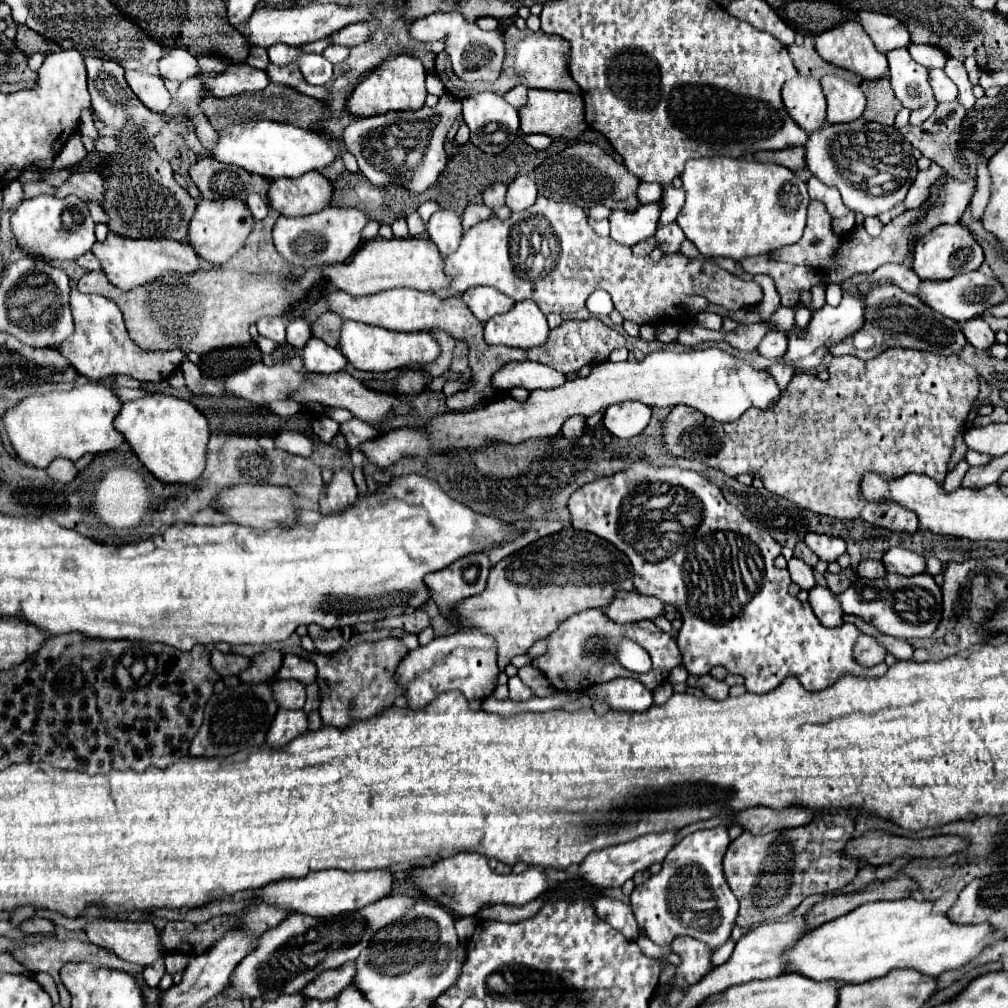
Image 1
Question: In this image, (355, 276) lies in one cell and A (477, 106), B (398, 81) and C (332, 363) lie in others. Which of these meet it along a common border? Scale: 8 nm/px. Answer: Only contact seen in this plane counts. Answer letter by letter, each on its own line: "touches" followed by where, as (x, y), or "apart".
A: apart
B: apart
C: apart

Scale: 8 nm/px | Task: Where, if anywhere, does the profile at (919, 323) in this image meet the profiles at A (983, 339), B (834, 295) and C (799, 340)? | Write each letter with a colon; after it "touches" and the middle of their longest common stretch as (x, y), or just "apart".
A: touches (963, 333)
B: apart
C: touches (858, 330)

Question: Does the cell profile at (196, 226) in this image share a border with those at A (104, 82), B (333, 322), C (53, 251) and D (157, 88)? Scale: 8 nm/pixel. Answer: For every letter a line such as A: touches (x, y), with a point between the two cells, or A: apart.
A: touches (190, 220)
B: apart
C: apart
D: apart

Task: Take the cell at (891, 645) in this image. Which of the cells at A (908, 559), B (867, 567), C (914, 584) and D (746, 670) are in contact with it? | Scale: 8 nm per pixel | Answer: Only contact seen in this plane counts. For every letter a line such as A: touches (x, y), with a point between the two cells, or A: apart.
A: apart
B: apart
C: touches (875, 627)
D: touches (854, 625)

